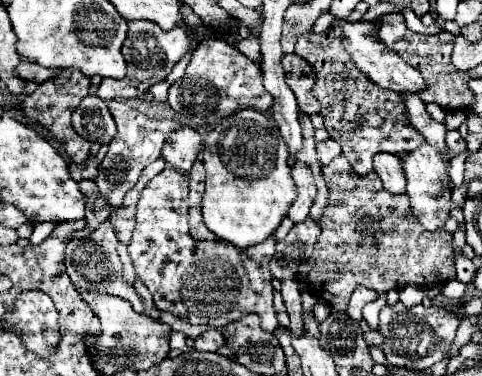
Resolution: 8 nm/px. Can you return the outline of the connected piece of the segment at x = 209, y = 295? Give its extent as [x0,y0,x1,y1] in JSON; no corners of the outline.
[127,168,279,332]

